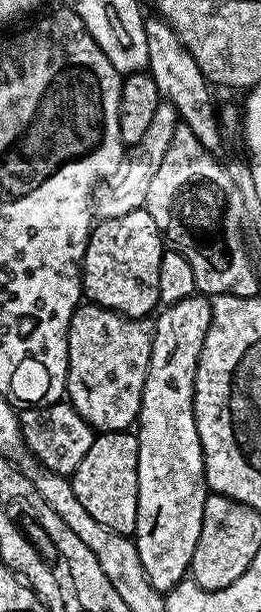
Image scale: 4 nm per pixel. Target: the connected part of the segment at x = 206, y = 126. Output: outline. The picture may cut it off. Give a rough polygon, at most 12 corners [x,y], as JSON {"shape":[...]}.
{"shape":[[160,17],[145,20],[148,74],[208,151],[221,147],[211,84]]}

